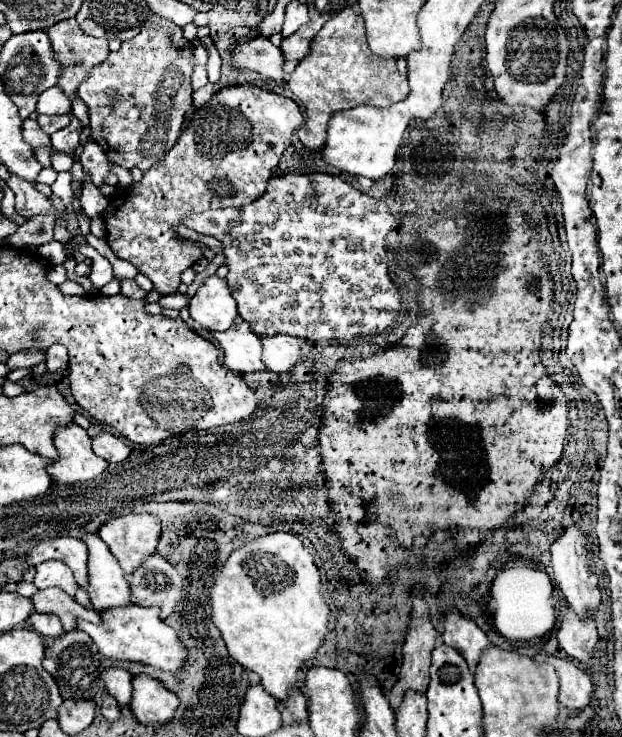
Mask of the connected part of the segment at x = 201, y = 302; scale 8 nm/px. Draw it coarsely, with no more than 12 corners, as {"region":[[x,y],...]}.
{"region":[[208,277],[190,299],[190,317],[210,331],[238,319],[226,279]]}

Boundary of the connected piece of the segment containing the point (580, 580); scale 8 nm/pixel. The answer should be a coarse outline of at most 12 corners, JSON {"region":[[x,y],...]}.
{"region":[[568,527],[550,563],[566,603],[580,619],[600,605],[588,567],[586,535]]}

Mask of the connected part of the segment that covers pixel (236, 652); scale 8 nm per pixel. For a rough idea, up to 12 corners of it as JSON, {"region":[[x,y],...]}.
{"region":[[290,533],[246,543],[212,589],[228,653],[278,701],[328,635]]}

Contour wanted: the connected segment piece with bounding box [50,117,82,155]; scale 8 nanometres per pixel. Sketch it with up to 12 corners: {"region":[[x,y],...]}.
{"region":[[76,117],[50,137],[52,149],[72,155],[82,125]]}

